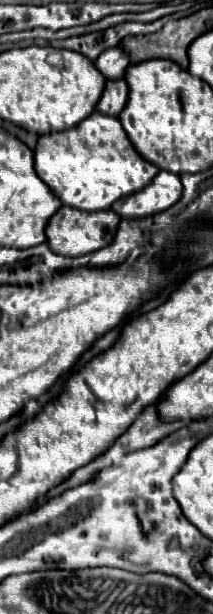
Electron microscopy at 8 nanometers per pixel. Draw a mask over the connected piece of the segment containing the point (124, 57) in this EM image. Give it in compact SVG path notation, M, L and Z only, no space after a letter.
M121 46L105 50L105 52L95 60L97 70L101 70L101 74L103 74L105 78L109 78L109 80L123 78L129 64L131 64L131 62L129 62L129 54L125 54L125 50L121 50Z

